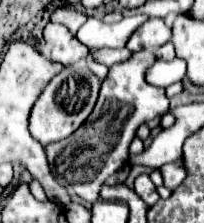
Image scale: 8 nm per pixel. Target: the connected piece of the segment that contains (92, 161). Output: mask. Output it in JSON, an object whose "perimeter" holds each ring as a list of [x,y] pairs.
{"perimeter":[[[138,51],[132,53],[130,59],[112,65],[108,69],[108,77],[100,85],[100,97],[86,123],[78,131],[74,131],[68,139],[50,143],[46,147],[46,155],[54,179],[74,195],[82,197],[84,201],[98,199],[104,181],[106,185],[120,185],[126,181],[130,167],[120,171],[118,167],[124,167],[128,163],[128,145],[134,139],[136,129],[142,123],[148,123],[158,115],[168,113],[168,97],[164,89],[152,87],[144,79],[146,69],[152,67],[154,61],[156,57],[152,51]]]}

